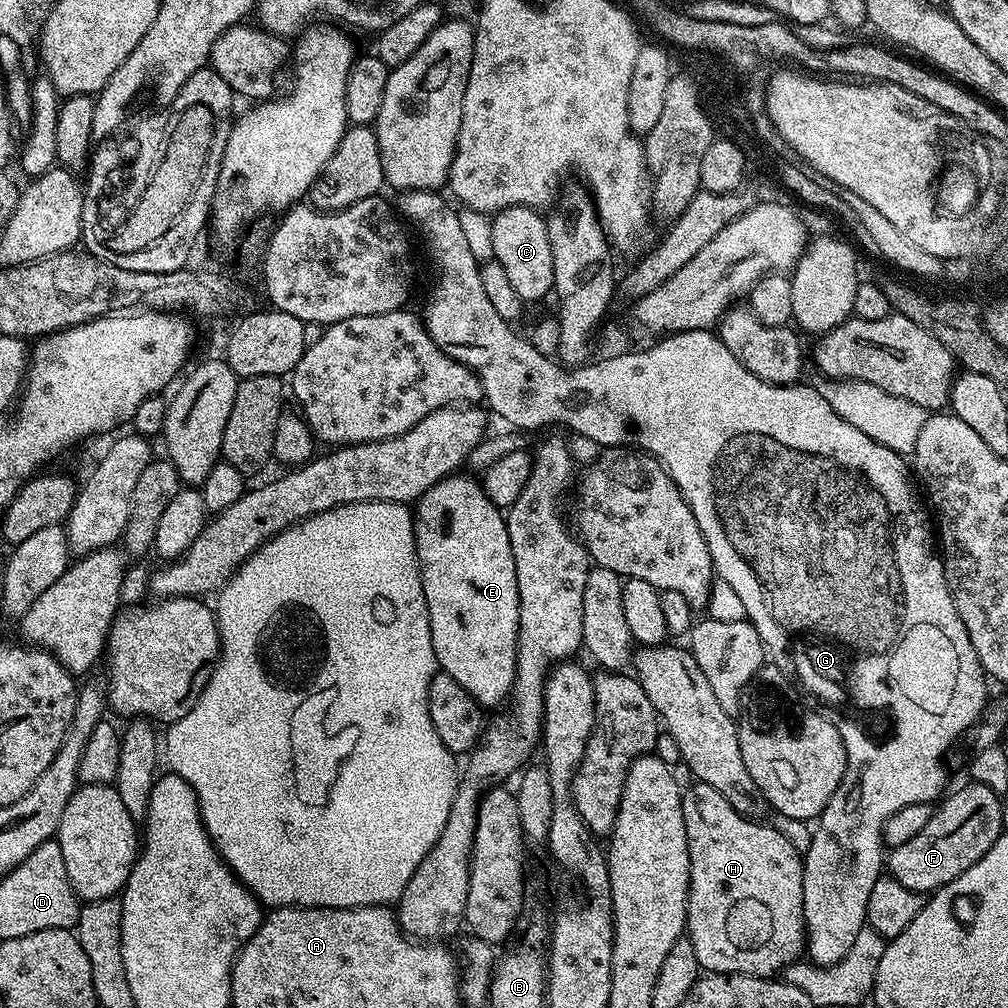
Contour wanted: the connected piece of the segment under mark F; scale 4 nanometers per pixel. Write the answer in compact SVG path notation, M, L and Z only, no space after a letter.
M968 782L965 788L947 796L935 805L930 822L922 826L919 834L914 834L910 842L902 842L902 846L887 853L887 871L893 880L906 886L906 890L931 894L937 888L945 888L954 882L954 878L977 864L1005 831L1004 808L1000 805L1002 796L990 790L990 786Z

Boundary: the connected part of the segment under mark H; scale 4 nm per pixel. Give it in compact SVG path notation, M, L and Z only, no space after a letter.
M697 783L683 793L686 838L690 850L690 882L688 883L687 939L694 946L701 969L705 973L733 972L747 976L775 977L788 964L801 959L806 948L801 853L768 824L755 824L755 819L742 816L718 790Z

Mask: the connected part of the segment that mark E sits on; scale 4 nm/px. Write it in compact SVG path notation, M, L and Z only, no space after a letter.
M453 474L439 480L426 494L422 494L420 499L414 504L414 527L416 529L416 556L420 559L420 577L422 578L422 590L426 598L428 607L428 617L430 618L430 634L432 635L432 645L439 671L450 674L462 690L466 690L475 698L481 709L489 710L495 704L503 705L507 701L514 682L514 670L516 669L516 647L518 646L518 578L514 570L514 550L510 550L510 534L508 533L508 522L505 513L486 498L483 483L479 479L471 480L464 474Z

